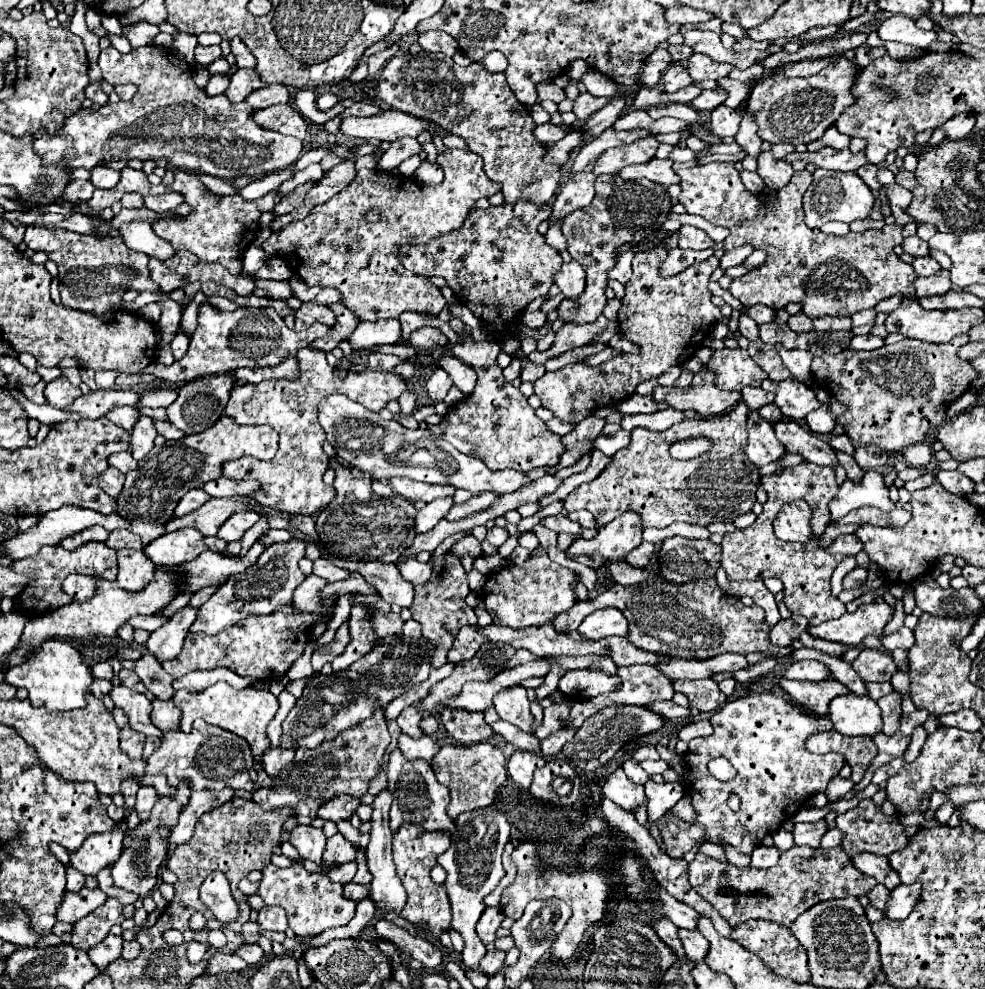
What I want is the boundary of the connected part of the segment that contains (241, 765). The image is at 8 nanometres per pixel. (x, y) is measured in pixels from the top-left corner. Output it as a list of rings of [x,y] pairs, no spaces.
[[[195,720],[193,730],[185,734],[181,730],[165,732],[159,750],[155,750],[147,760],[147,774],[163,772],[167,776],[167,782],[171,786],[187,782],[191,790],[203,790],[203,788],[243,788],[249,792],[255,792],[249,770],[253,768],[253,754],[247,740],[241,736],[209,726],[205,720]]]

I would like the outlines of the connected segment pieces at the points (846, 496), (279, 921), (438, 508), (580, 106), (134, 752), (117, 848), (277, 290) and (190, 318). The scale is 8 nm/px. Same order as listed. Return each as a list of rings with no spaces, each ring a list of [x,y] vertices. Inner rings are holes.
[[[877,470],[865,472],[865,476],[855,482],[847,478],[837,492],[837,500],[831,500],[831,522],[845,516],[859,506],[877,506],[881,510],[893,510],[895,504],[889,498],[889,488],[883,482],[883,474]]]
[[[265,906],[265,908],[261,908],[257,922],[265,930],[273,930],[273,932],[285,932],[287,930],[285,910],[283,908],[277,908],[277,906]]]
[[[443,498],[443,500],[433,500],[429,504],[425,504],[415,518],[415,534],[423,534],[429,532],[437,526],[437,522],[449,512],[449,508],[453,506],[453,498]]]
[[[583,92],[577,100],[575,100],[575,108],[573,112],[581,122],[585,122],[589,116],[593,116],[597,110],[601,110],[608,103],[607,98],[597,98],[589,92]]]
[[[125,726],[125,728],[121,730],[121,750],[123,750],[127,756],[131,756],[131,758],[135,758],[135,760],[141,760],[141,756],[143,756],[143,746],[145,746],[145,734],[139,734],[139,732],[135,732],[135,730],[129,728],[129,726]]]
[[[119,828],[109,834],[91,834],[77,852],[69,854],[69,866],[85,876],[97,876],[99,870],[113,864],[121,856],[123,836],[125,832]]]
[[[254,275],[250,276],[255,282],[255,286],[260,289],[266,290],[269,297],[274,299],[288,299],[292,297],[291,289],[289,288],[288,280],[284,281],[272,281],[259,279]]]
[[[199,292],[197,298],[191,300],[189,306],[185,306],[183,316],[181,316],[181,322],[179,322],[179,330],[181,330],[187,338],[193,336],[193,332],[195,332],[195,328],[197,328],[197,308],[199,308],[201,302],[205,302],[206,300],[207,296],[205,296],[203,292]]]

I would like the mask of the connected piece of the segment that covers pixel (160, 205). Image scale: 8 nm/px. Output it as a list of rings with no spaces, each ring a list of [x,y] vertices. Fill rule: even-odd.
[[[165,192],[159,196],[147,196],[145,198],[145,206],[153,212],[159,212],[159,214],[175,210],[183,202],[185,202],[185,196],[181,196],[179,192]]]

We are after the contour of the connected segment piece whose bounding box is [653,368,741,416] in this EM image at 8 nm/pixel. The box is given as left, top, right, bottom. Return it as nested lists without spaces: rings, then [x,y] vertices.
[[[701,368],[691,386],[687,388],[665,388],[653,390],[653,400],[667,404],[673,410],[695,410],[703,416],[719,416],[729,412],[741,398],[738,391],[719,390],[715,386],[715,374],[709,368]]]

